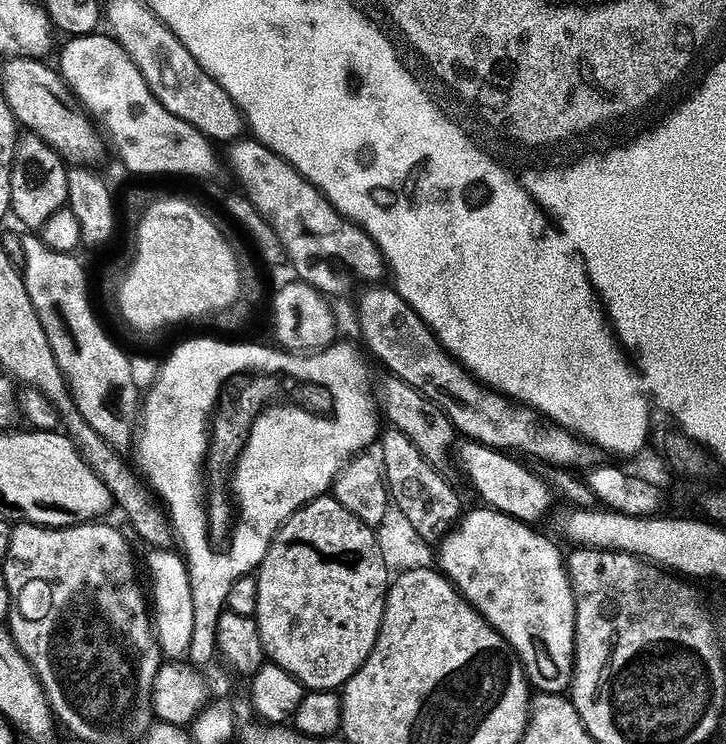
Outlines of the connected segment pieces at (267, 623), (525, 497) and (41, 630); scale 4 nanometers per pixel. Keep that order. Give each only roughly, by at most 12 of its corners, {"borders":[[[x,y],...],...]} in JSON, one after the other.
{"borders":[[[337,499],[259,566],[271,663],[343,689],[384,625],[377,533]],[[468,442],[462,460],[485,505],[530,525],[549,485],[511,455]],[[108,522],[12,528],[14,643],[82,714],[146,712],[162,649]]]}

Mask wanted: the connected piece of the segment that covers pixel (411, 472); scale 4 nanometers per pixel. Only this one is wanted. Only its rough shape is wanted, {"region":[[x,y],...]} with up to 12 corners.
{"region":[[403,432],[381,439],[393,505],[431,546],[459,496]]}

